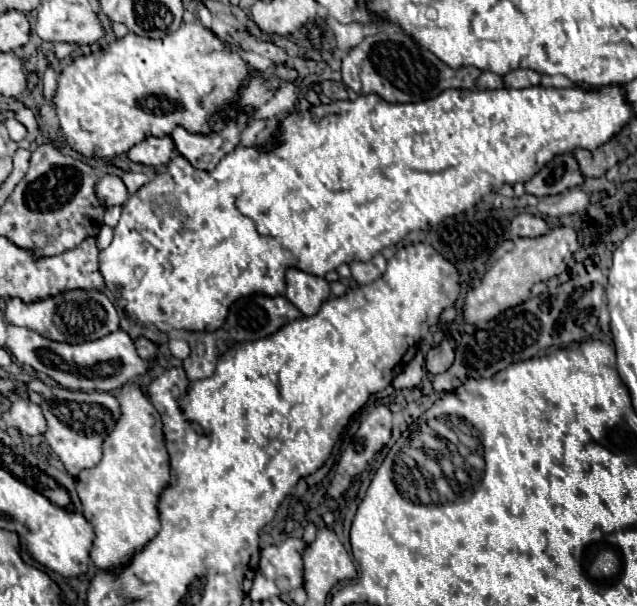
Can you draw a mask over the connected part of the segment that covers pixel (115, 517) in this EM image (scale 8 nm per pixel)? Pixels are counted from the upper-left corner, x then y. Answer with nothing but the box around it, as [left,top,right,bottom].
[76,384,170,570]

